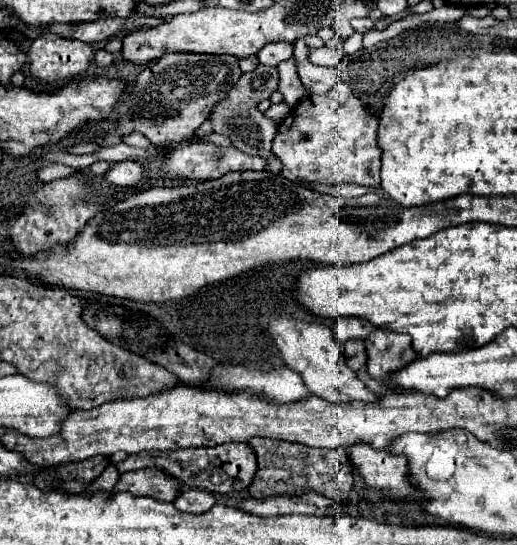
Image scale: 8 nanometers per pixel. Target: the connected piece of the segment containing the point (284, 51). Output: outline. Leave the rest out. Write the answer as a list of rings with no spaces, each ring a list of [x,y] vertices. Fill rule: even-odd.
[[[269,43],[257,53],[259,61],[263,65],[279,65],[281,61],[287,61],[293,57],[293,45],[291,43]]]

